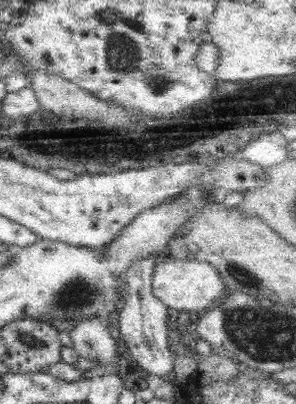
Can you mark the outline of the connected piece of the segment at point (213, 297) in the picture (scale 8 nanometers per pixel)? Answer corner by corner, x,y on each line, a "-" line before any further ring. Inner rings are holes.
168,257
166,261
153,267
151,275
151,292
157,301
163,303
166,309
179,312
203,312
218,303
226,291
220,275
212,265
197,259
176,259

